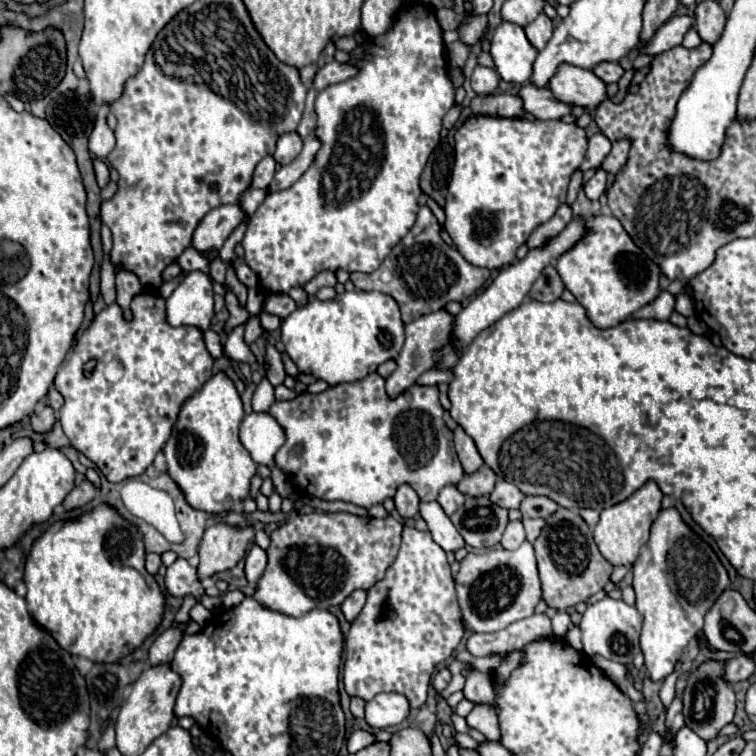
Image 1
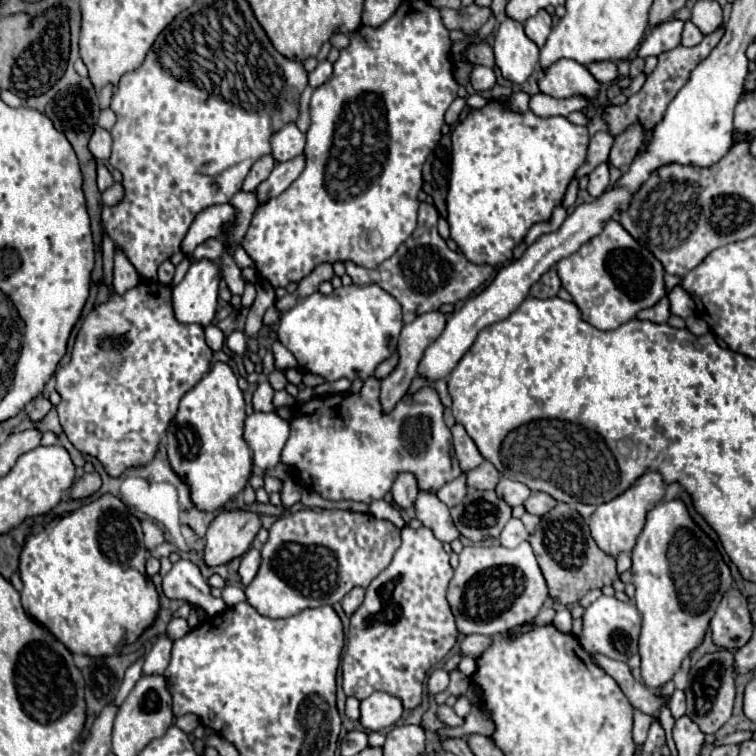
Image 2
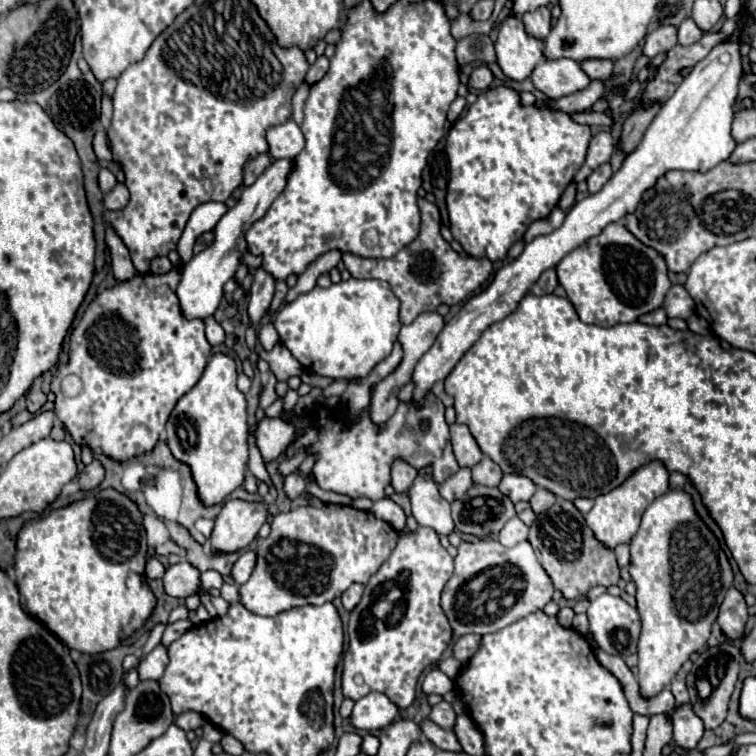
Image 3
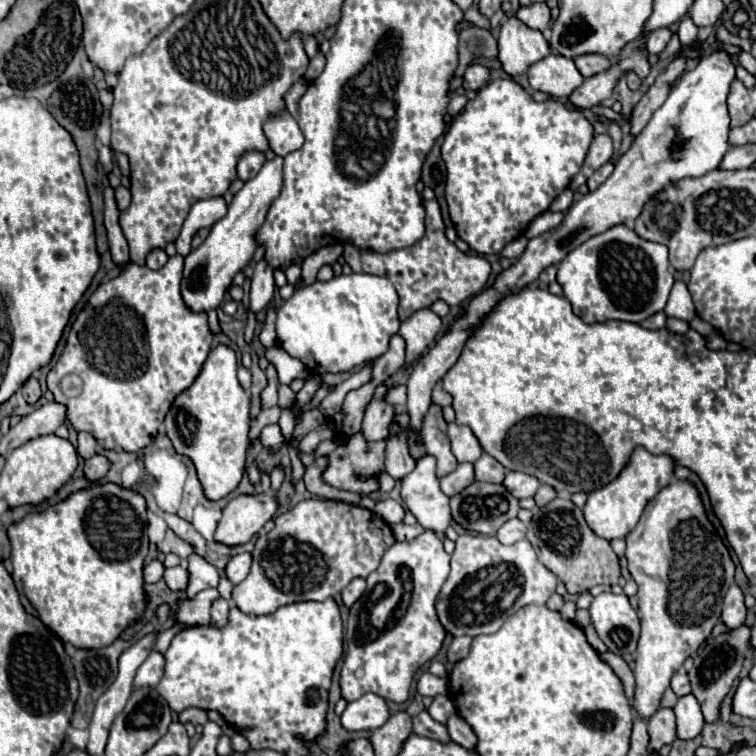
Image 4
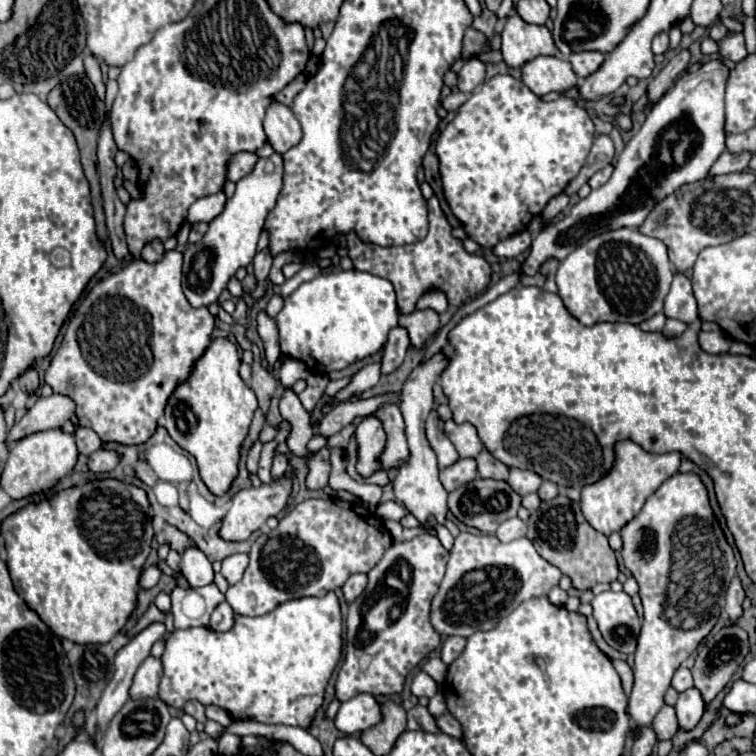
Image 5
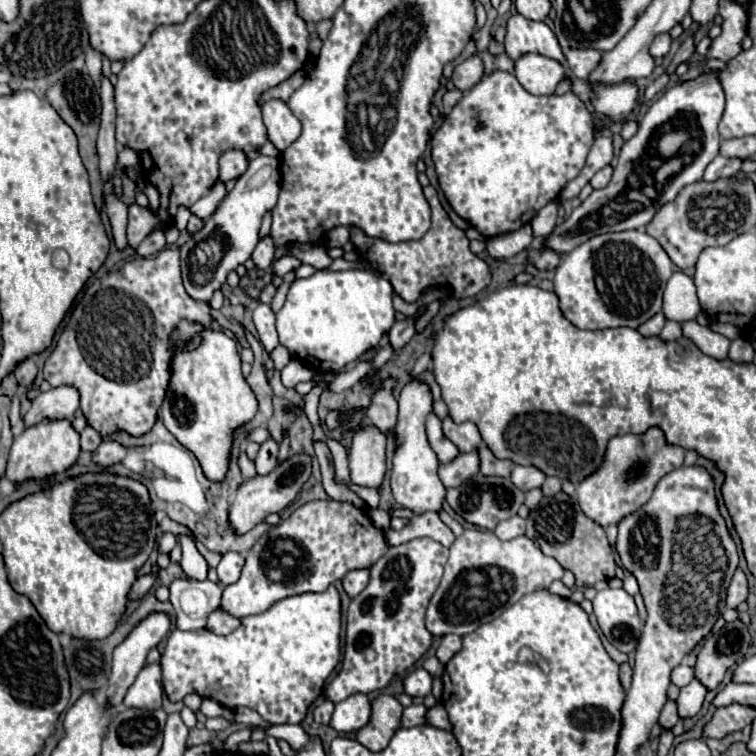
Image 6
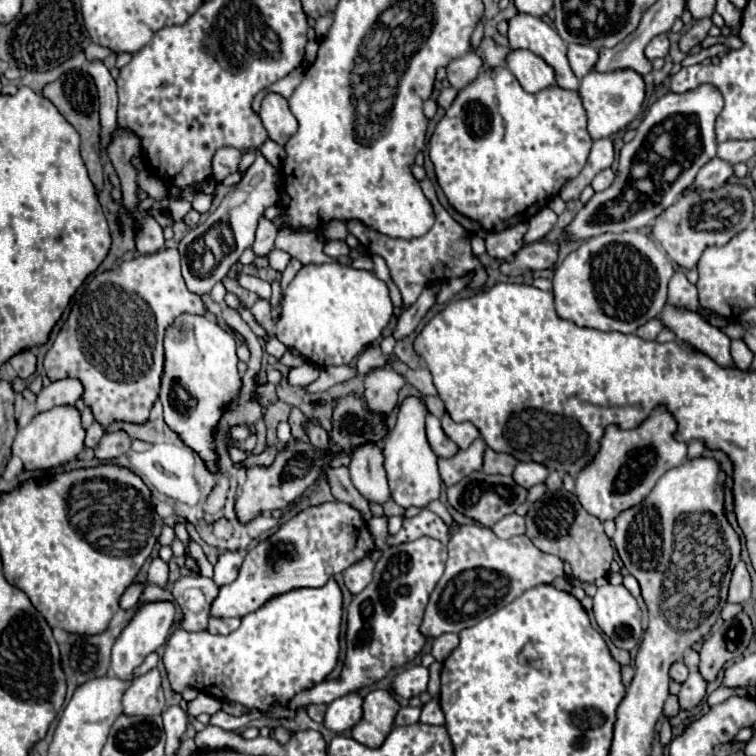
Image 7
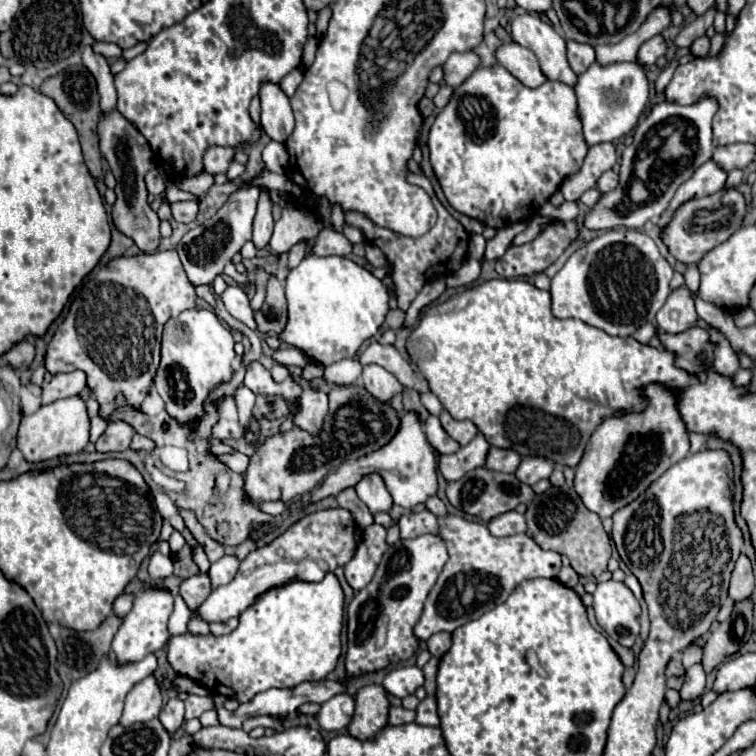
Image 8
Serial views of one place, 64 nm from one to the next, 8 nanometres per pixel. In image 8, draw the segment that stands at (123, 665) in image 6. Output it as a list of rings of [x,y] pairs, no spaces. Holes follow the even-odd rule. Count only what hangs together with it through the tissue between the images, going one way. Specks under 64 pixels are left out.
[[[144,584],[138,594],[134,594],[134,604],[128,616],[122,620],[114,640],[112,640],[112,652],[116,652],[118,660],[142,660],[146,654],[152,654],[160,648],[164,648],[170,640],[168,632],[168,618],[174,610],[174,596],[166,588],[154,588],[150,584]]]

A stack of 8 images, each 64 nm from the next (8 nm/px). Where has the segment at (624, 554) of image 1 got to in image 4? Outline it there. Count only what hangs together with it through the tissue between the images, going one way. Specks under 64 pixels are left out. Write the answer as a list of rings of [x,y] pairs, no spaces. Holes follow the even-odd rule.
[[[642,446],[634,448],[630,454],[626,466],[620,470],[620,474],[606,486],[588,492],[588,500],[584,504],[584,518],[588,526],[602,538],[614,540],[624,538],[640,518],[640,512],[644,510],[644,504],[660,492],[660,488],[668,486],[674,480],[674,458],[672,456],[654,456],[646,452]]]

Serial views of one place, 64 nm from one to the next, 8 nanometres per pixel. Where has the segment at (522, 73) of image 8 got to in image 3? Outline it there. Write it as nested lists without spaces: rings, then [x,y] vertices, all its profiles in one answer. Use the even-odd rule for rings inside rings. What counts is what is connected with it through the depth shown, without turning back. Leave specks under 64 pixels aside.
[[[570,58],[542,60],[532,70],[532,84],[536,90],[546,94],[550,100],[568,96],[590,84],[590,78],[584,76],[580,64]]]

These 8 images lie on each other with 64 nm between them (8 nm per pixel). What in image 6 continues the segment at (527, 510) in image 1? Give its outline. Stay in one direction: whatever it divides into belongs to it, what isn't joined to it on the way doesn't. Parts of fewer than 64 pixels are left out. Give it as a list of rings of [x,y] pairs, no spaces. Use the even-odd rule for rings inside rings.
[[[548,476],[548,478],[544,480],[544,484],[542,484],[542,492],[544,492],[546,496],[554,496],[556,492],[560,492],[560,488],[562,488],[562,482],[560,482],[558,476]]]

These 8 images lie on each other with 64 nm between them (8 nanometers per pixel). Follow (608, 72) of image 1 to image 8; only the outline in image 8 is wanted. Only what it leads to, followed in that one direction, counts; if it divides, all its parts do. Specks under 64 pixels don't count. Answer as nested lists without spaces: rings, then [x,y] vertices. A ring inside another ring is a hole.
[[[568,40],[568,62],[576,74],[586,72],[594,60],[596,60],[596,54],[590,44],[580,44],[574,40]]]

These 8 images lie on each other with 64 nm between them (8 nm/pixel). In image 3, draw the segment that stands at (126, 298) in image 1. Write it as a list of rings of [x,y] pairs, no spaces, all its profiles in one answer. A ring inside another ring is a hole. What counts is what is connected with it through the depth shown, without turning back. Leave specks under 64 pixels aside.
[[[106,226],[106,244],[110,248],[110,256],[112,256],[112,272],[116,280],[128,280],[128,276],[132,276],[132,272],[136,270],[132,260],[130,260],[130,252],[124,246],[122,238],[110,228]]]

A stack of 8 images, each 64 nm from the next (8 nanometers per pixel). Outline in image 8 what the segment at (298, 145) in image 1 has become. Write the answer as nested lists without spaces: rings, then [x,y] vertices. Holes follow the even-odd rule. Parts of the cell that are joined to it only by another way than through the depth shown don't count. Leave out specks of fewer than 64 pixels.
[[[262,82],[260,86],[260,104],[262,104],[262,128],[264,132],[276,140],[284,142],[294,128],[294,116],[290,108],[290,100],[274,82]]]

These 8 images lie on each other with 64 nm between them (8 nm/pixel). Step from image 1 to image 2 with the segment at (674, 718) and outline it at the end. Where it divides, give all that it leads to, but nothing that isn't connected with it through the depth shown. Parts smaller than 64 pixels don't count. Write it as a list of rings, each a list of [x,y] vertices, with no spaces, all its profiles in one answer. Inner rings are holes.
[[[680,688],[674,690],[672,702],[670,702],[670,710],[672,710],[674,718],[680,718],[686,712],[686,696],[684,696],[684,690],[680,690]]]

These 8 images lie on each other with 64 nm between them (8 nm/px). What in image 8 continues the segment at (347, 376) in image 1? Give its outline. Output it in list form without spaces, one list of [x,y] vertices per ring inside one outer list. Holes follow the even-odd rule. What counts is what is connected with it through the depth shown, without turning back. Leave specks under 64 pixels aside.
[[[308,254],[296,268],[288,272],[286,278],[286,298],[288,298],[288,328],[280,334],[280,338],[302,352],[314,362],[330,366],[342,358],[354,356],[360,346],[374,338],[384,324],[388,314],[388,292],[372,272],[362,268],[350,258],[344,256],[316,256]]]

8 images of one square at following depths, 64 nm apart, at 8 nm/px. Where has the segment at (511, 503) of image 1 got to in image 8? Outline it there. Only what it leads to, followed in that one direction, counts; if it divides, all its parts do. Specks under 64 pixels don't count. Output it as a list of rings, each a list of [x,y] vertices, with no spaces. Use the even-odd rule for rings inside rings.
[[[528,456],[522,460],[520,468],[516,470],[516,476],[520,482],[524,484],[530,484],[534,486],[538,480],[542,478],[548,478],[554,470],[554,462],[548,460],[548,458],[542,458],[542,456]]]

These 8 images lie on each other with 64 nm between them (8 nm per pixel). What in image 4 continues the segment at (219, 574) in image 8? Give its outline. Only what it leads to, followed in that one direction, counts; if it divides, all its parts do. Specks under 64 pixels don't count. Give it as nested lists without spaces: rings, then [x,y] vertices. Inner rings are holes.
[[[248,552],[244,554],[236,554],[228,560],[226,568],[224,568],[224,574],[226,578],[232,582],[232,584],[238,584],[240,580],[244,580],[244,576],[248,576],[248,568],[252,564],[252,556]]]

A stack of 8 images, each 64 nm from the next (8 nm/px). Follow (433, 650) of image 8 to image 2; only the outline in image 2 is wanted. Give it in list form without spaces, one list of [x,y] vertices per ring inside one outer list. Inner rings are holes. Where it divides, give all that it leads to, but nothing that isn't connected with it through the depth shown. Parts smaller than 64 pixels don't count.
[[[484,634],[464,636],[460,642],[460,654],[476,658],[476,656],[480,656],[480,652],[484,652],[484,648],[488,648],[490,642],[492,642],[490,636],[484,636]]]

